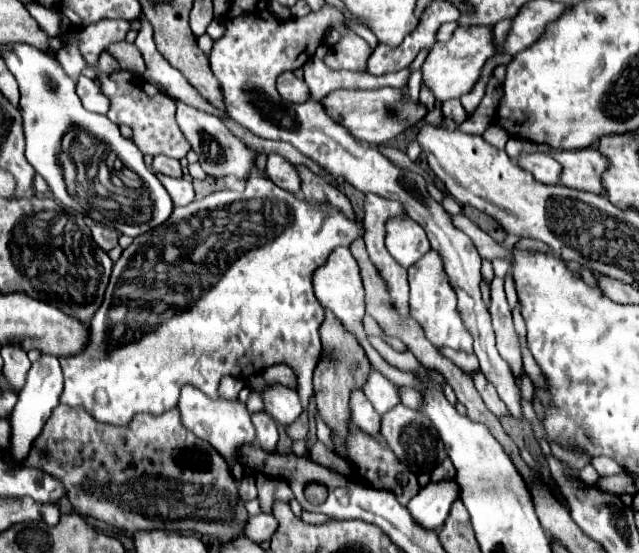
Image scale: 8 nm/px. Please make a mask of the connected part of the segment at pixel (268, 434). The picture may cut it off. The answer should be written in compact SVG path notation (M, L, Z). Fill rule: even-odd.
M255 412L253 426L257 432L259 448L263 448L265 452L277 452L277 442L279 442L277 422L267 412Z

